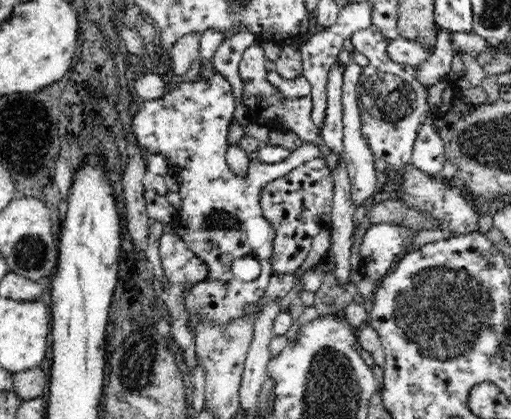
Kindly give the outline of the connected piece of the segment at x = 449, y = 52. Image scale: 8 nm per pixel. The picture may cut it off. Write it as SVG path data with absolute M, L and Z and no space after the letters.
M449 29L439 30L433 54L415 69L415 79L426 88L451 75L452 60L457 52L451 46L449 36Z

